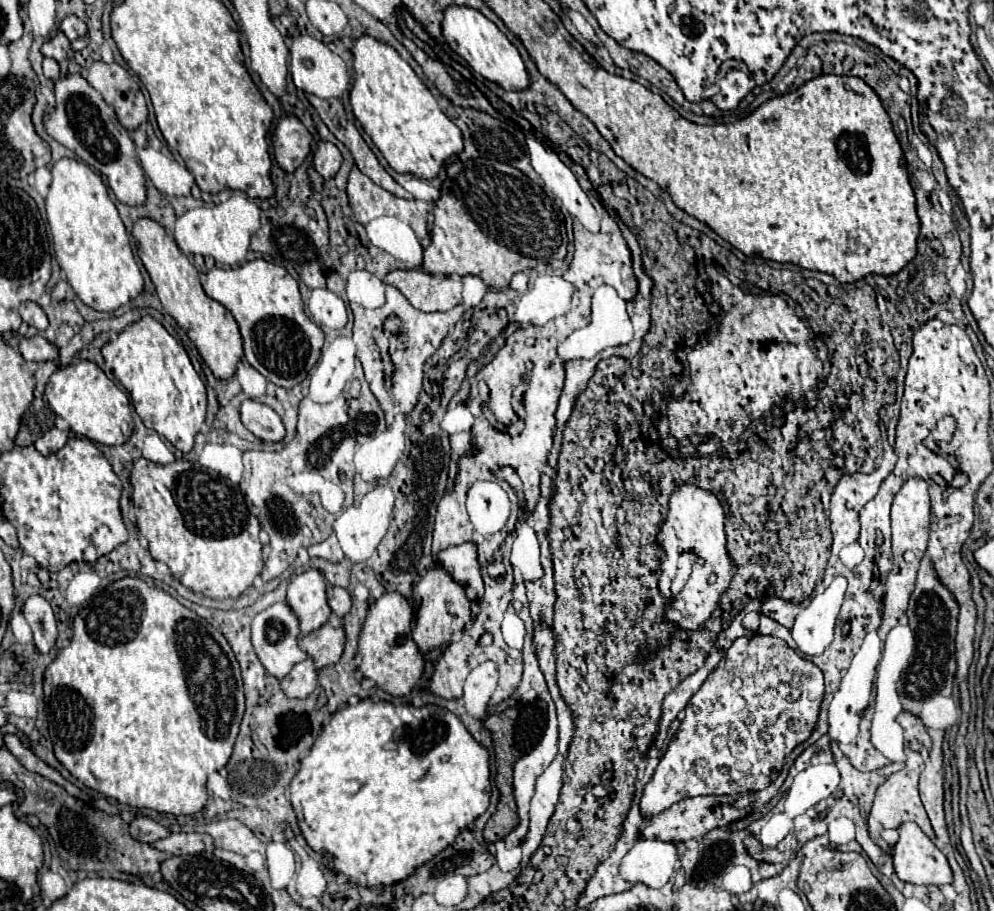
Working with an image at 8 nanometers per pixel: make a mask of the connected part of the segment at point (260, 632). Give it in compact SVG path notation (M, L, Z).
M285 601L275 603L275 605L267 607L265 611L257 613L257 617L253 619L251 631L253 631L253 637L251 637L253 647L255 647L255 653L257 653L259 661L277 679L283 679L295 663L301 663L303 659L307 659L307 653L303 649L299 649L299 633L301 633L299 619Z

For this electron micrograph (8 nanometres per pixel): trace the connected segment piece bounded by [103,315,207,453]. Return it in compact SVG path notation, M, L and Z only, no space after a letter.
M145 315L119 333L113 341L105 343L103 359L105 367L129 393L145 427L169 439L175 449L183 453L191 451L193 439L205 421L207 393L183 345L173 339L157 319Z

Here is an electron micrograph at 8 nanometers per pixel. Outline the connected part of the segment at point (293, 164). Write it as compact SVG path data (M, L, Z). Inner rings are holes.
M295 115L283 117L273 135L275 161L291 175L309 155L311 141L311 133Z

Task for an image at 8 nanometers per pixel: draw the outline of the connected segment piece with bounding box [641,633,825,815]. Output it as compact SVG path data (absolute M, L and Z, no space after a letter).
M761 633L739 637L685 707L685 719L661 757L653 779L645 785L641 811L645 815L657 815L687 797L741 795L765 789L777 779L785 755L789 755L799 743L807 741L813 733L823 695L825 685L821 669L795 653L783 639Z

